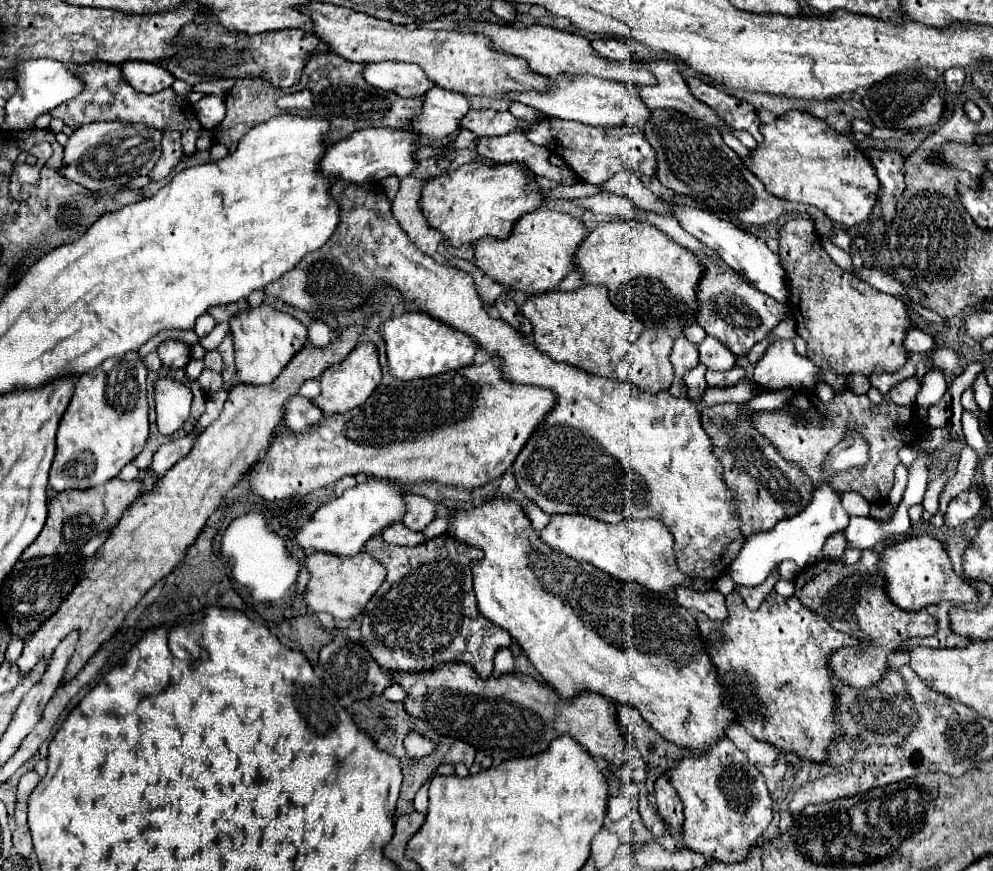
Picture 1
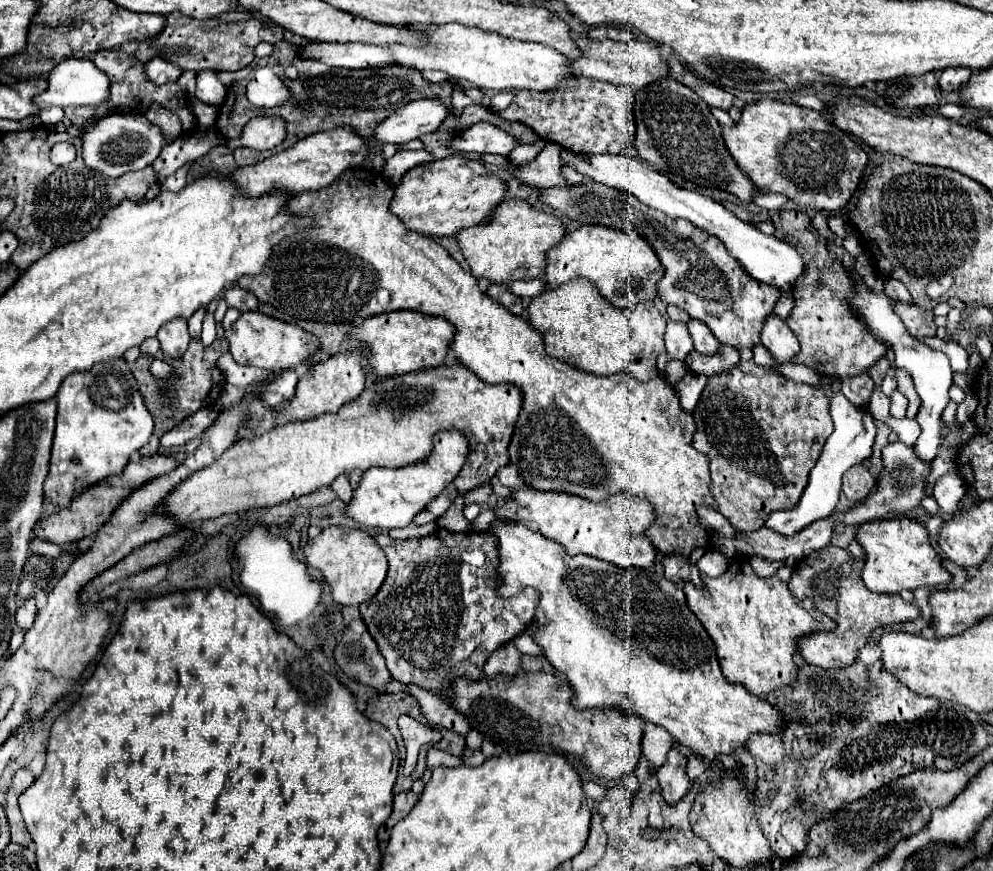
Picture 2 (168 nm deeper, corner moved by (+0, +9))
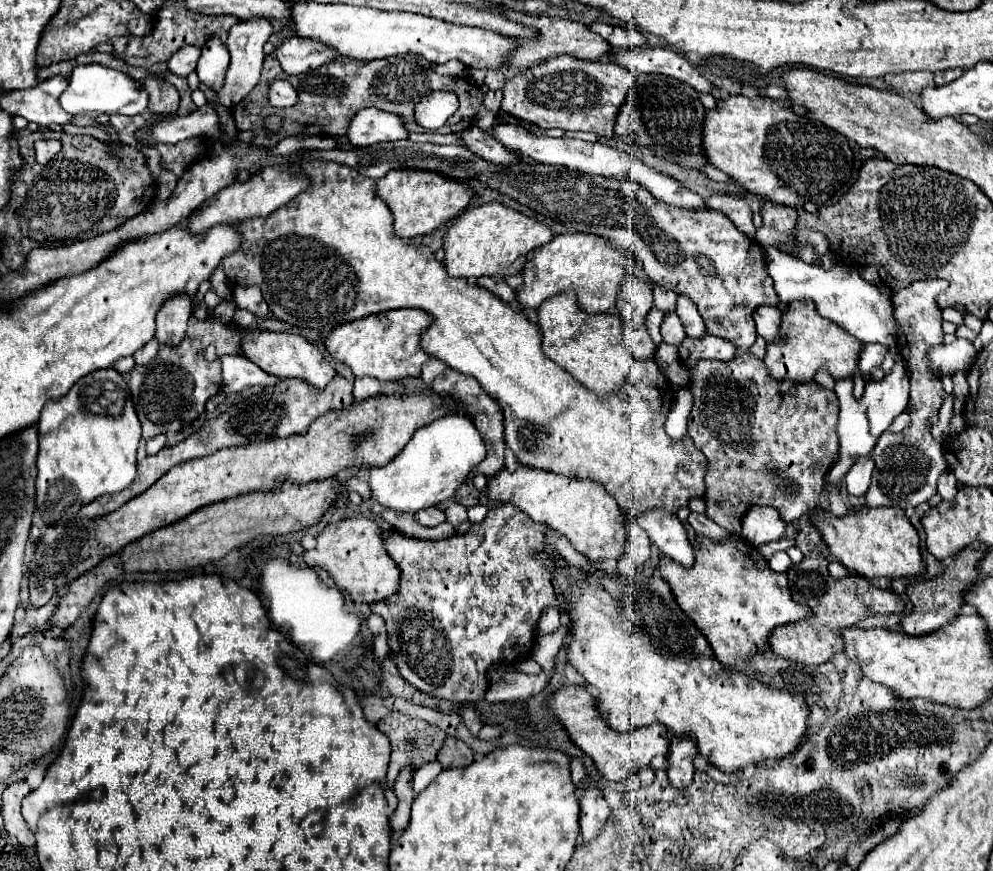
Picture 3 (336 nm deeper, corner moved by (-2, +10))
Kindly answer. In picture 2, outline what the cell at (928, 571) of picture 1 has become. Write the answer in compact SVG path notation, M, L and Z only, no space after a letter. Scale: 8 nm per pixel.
M872 520L858 528L856 540L862 544L868 556L862 570L862 580L872 592L900 594L902 590L916 590L924 586L948 586L952 580L950 572L942 566L940 556L930 544L928 530L916 520Z

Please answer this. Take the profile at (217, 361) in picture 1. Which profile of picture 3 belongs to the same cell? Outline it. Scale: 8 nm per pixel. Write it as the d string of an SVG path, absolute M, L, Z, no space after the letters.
M226 355L222 357L222 391L234 393L242 391L248 385L260 385L264 389L276 385L280 379L270 377L258 365L254 365L248 357L242 355Z

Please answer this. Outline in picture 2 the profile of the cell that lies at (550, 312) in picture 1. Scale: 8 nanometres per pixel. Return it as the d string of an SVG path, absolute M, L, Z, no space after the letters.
M576 278L564 286L550 288L532 298L528 306L530 324L544 336L544 348L550 356L568 362L584 372L610 376L628 366L628 318L624 310L604 302L600 292L586 278Z

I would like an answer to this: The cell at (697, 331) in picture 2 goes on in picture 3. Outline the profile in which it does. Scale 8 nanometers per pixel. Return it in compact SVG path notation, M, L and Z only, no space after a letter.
M678 295L674 313L682 319L682 325L684 325L684 329L686 329L688 335L692 335L692 337L700 337L700 335L706 333L704 321L702 321L702 317L700 317L696 305L694 305L690 299L686 299L684 295Z

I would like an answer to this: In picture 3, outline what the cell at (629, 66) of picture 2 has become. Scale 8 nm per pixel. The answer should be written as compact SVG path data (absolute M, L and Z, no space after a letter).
M492 7L492 11L502 13L506 19L522 23L526 27L532 27L536 31L536 37L514 37L514 41L522 41L522 45L518 45L518 53L514 53L514 57L510 57L510 67L518 67L518 69L528 69L534 65L540 65L548 59L554 59L558 55L572 55L576 59L586 59L586 61L600 61L600 57L610 53L610 45L594 35L586 25L576 23L576 21L566 21L566 19L558 19L558 17L538 17L538 15L528 15L528 13L514 13L506 7Z

